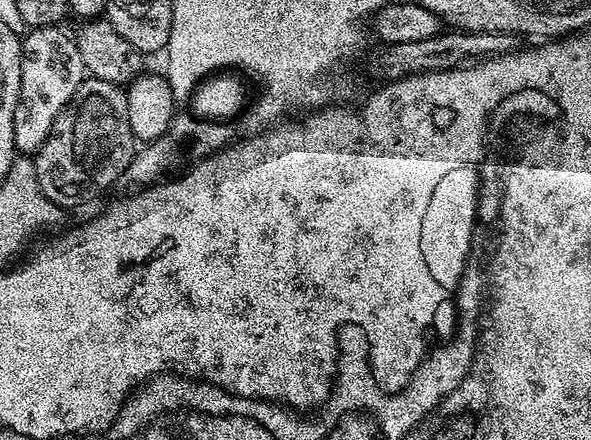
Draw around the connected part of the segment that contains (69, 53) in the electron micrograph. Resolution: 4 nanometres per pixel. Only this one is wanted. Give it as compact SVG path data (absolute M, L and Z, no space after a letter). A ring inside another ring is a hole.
M63 27L34 28L23 37L20 46L20 97L14 110L14 142L20 154L35 154L46 142L54 122L60 111L68 105L74 90L86 79L82 54L78 54L78 46L71 35L63 32Z

